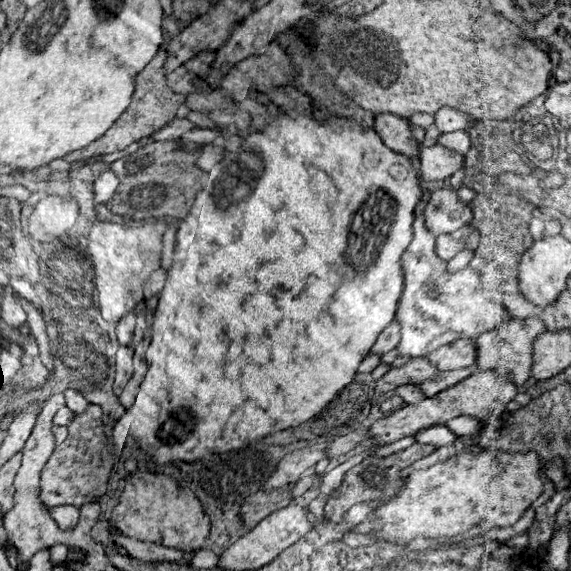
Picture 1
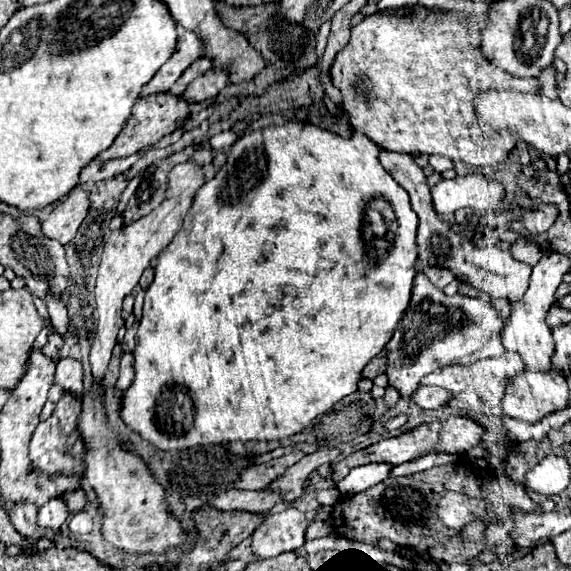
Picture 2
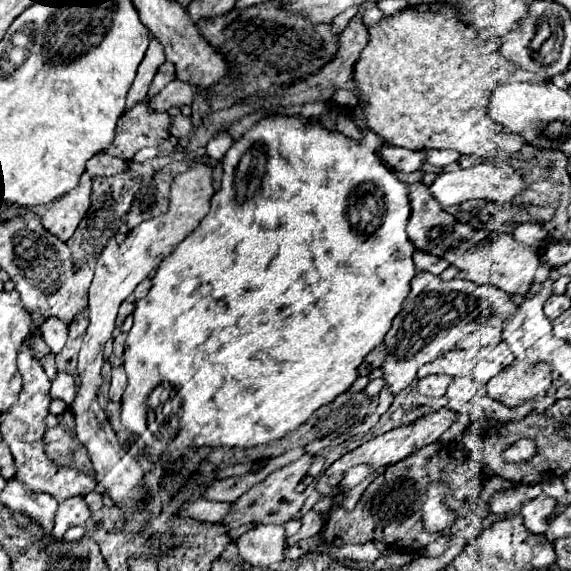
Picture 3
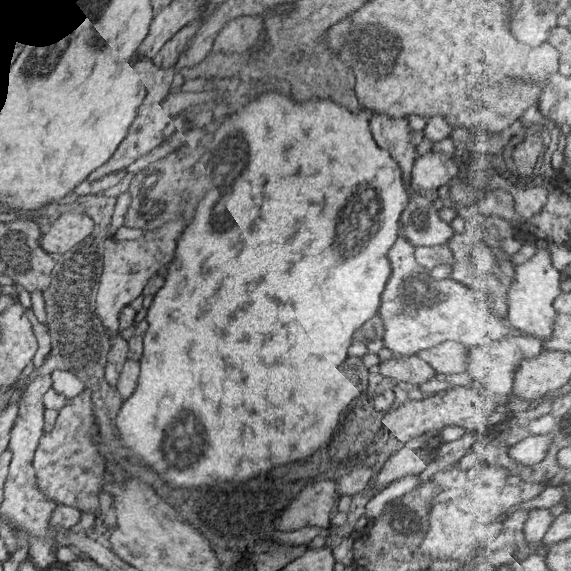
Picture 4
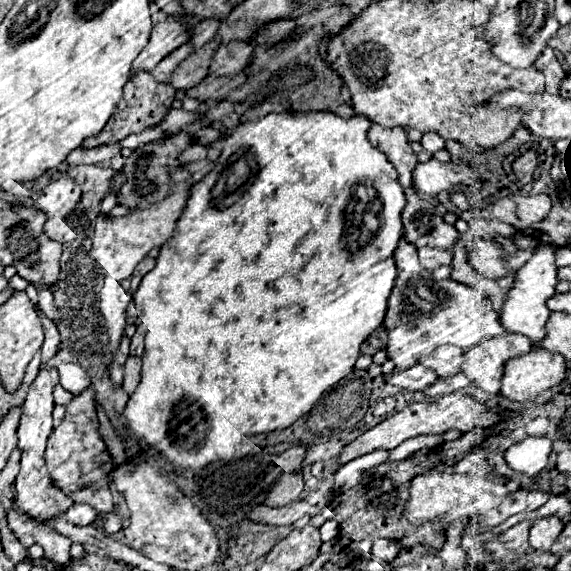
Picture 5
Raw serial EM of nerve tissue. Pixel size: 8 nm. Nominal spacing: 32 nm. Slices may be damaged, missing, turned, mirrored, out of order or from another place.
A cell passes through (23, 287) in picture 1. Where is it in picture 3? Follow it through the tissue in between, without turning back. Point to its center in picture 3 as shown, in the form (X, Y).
(55, 334)

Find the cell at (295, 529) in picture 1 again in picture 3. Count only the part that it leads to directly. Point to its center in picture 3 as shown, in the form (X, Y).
(265, 546)

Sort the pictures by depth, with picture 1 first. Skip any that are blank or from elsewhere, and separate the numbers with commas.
1, 4, 5, 2, 3

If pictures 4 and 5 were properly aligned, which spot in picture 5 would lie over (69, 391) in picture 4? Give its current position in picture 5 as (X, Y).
(76, 385)

